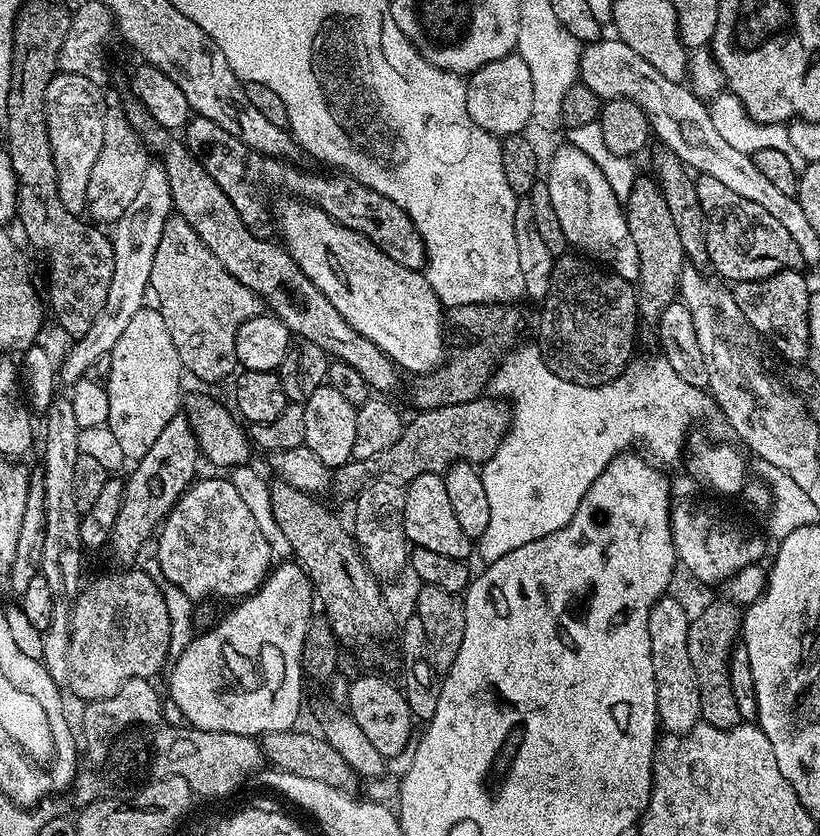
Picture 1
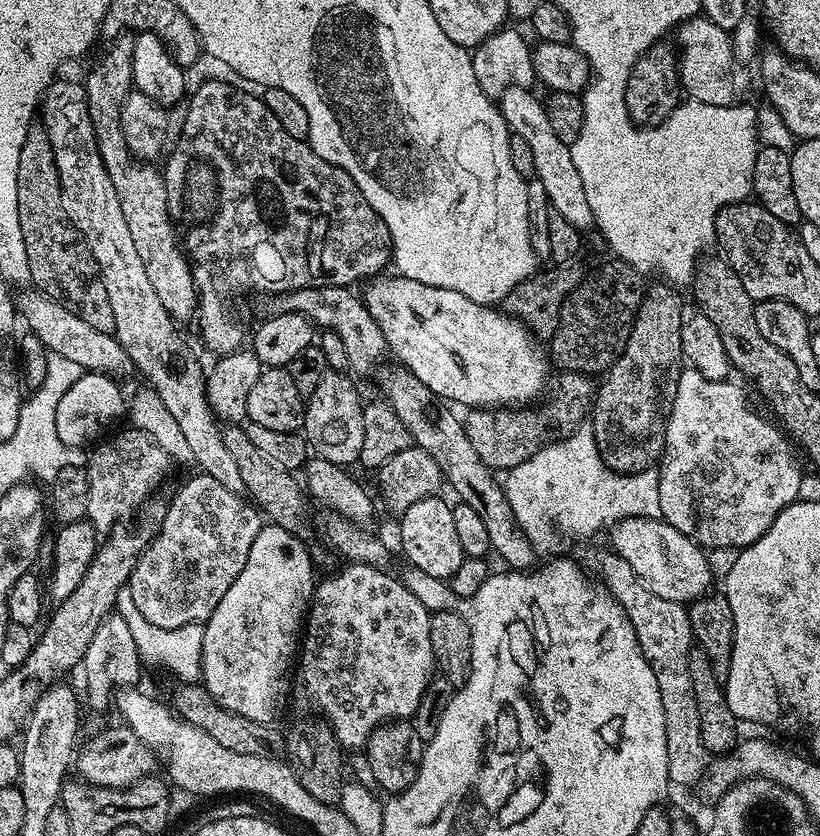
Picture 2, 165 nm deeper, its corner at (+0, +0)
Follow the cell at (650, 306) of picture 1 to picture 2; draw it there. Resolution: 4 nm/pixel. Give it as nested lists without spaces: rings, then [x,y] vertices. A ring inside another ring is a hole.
[[[656,282],[653,288],[651,285],[647,289],[644,300],[632,320],[630,338],[622,354],[612,363],[611,368],[603,373],[601,380],[604,381],[601,384],[599,381],[594,392],[590,409],[590,427],[605,464],[621,474],[631,474],[653,467],[663,455],[665,430],[674,406],[678,378],[686,364],[681,336],[686,313],[684,314],[684,300],[676,292],[679,291],[673,285],[663,282]]]

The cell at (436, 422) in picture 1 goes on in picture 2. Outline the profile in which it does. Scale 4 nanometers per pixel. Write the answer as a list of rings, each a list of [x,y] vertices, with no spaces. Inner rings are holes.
[[[561,371],[559,375],[560,389],[557,390],[556,397],[548,401],[545,399],[539,406],[528,406],[523,410],[512,406],[473,408],[467,413],[464,429],[485,466],[491,470],[507,470],[518,466],[548,445],[572,435],[585,423],[594,399],[593,377],[566,371]]]

